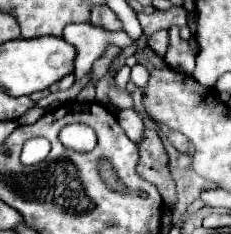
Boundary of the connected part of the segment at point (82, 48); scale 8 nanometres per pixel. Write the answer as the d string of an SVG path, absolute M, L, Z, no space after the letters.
M91 23L65 27L63 39L77 49L73 73L75 81L79 81L91 71L93 61L99 59L109 45L119 45L121 49L133 45L133 39L125 31L105 31L103 27L93 27Z

